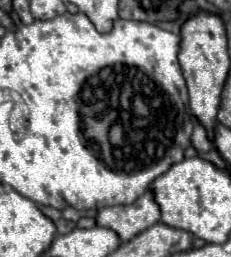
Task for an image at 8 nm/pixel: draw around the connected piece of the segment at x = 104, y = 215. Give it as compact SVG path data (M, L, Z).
M144 193L134 205L104 207L96 215L96 225L118 233L120 241L128 241L160 221L160 207L152 199L152 193Z

